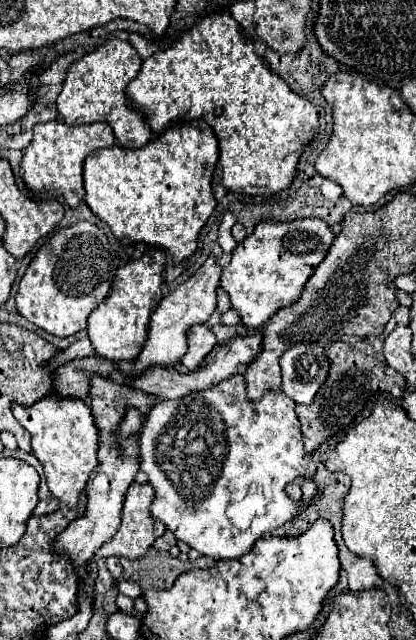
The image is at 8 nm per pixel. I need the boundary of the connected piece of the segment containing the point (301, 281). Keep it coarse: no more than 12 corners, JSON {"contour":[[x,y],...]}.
{"contour":[[261,221],[223,267],[245,327],[299,299],[335,231]]}

